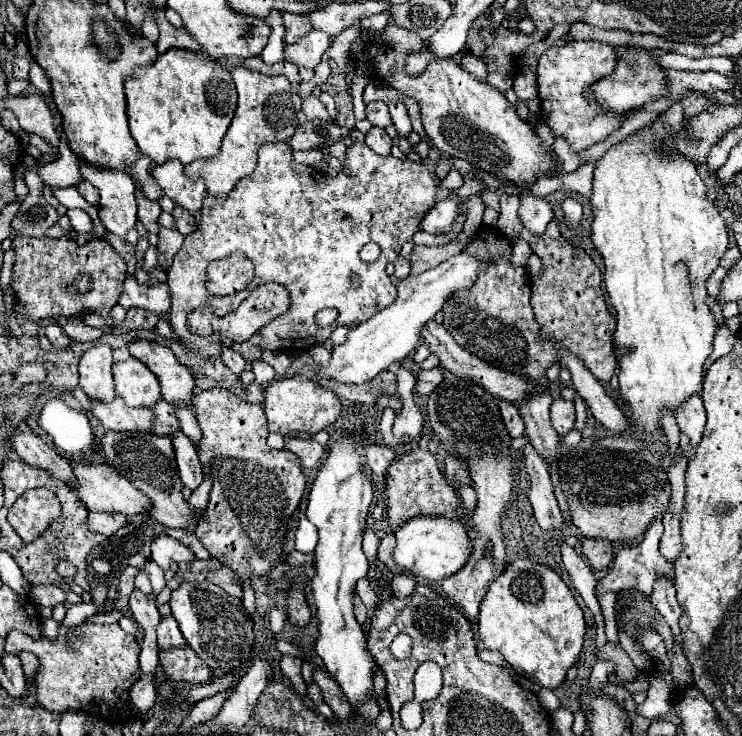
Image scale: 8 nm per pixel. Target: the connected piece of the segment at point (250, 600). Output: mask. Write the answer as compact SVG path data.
M249 581L244 583L242 602L249 615L252 616L256 610L256 604L254 591Z

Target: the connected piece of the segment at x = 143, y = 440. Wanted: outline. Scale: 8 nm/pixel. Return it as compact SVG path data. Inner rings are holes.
M108 431L100 439L100 449L106 463L150 499L150 515L160 525L184 529L190 519L196 519L188 503L182 499L182 481L178 477L170 437L158 437L148 431Z

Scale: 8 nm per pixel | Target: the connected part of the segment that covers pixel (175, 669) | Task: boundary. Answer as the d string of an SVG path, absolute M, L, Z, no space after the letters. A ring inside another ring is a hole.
M188 645L184 647L168 647L160 651L160 665L170 681L188 681L188 683L208 683L212 679L212 671Z

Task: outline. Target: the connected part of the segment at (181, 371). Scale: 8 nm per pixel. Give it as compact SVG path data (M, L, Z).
M132 339L128 341L128 351L132 357L146 363L158 377L164 401L190 405L194 375L174 357L170 347L148 339Z

